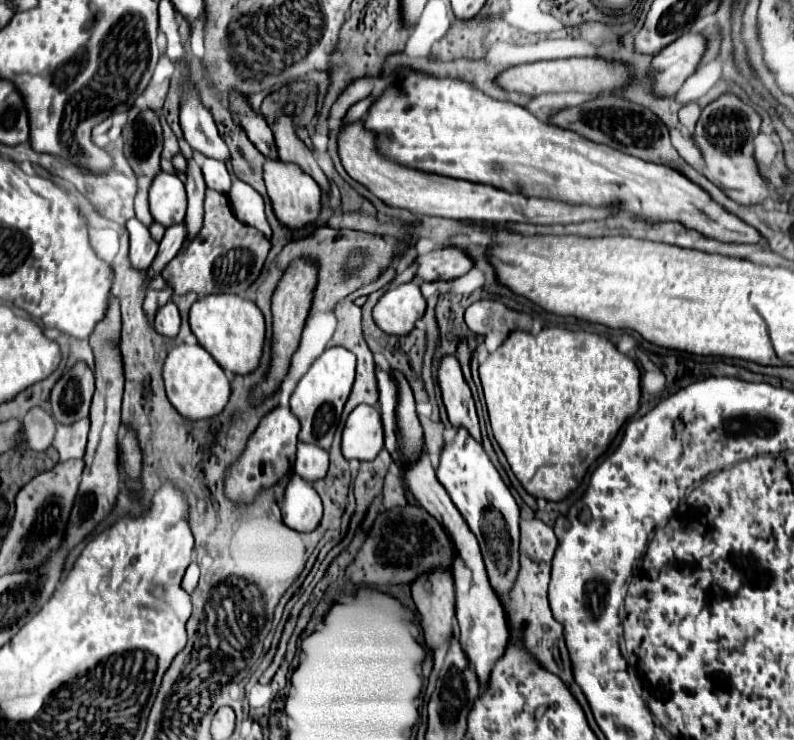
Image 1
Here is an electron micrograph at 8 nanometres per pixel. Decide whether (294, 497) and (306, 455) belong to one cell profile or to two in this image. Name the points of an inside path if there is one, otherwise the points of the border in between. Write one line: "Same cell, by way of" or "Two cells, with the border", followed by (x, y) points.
Two cells, with the border (294, 472), (298, 473), (301, 477), (303, 477), (303, 479), (306, 479), (307, 481), (310, 481), (313, 484)

